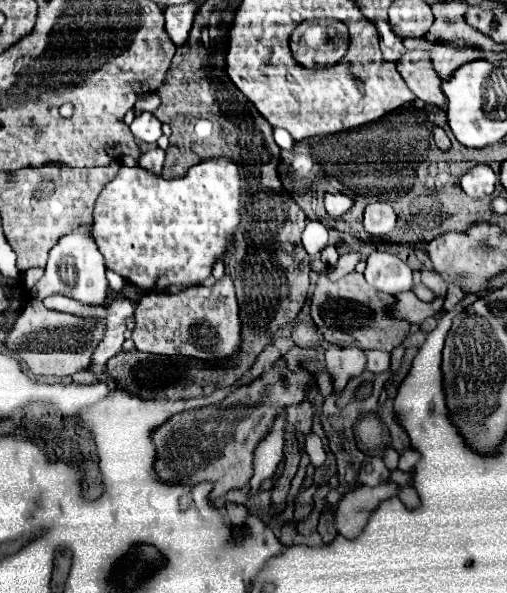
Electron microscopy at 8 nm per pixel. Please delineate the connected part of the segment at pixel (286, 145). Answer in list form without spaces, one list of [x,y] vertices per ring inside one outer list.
[[[274,128],[274,140],[276,140],[276,144],[280,146],[280,148],[284,148],[284,150],[290,150],[292,146],[294,146],[294,140],[288,136],[288,132],[284,132],[282,128]]]

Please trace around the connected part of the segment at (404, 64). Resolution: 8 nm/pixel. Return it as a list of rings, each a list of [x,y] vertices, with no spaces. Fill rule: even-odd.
[[[414,50],[402,54],[398,60],[398,72],[420,100],[438,108],[446,106],[446,98],[440,92],[440,78],[436,76],[432,62],[428,60],[428,52]]]

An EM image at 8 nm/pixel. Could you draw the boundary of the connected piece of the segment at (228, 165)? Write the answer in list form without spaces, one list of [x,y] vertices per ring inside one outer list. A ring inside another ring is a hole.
[[[210,158],[188,170],[184,178],[164,180],[148,170],[122,166],[116,178],[102,190],[94,208],[94,240],[104,254],[106,266],[120,274],[144,294],[166,292],[170,286],[200,286],[210,274],[218,256],[224,256],[240,222],[240,174],[232,160]]]

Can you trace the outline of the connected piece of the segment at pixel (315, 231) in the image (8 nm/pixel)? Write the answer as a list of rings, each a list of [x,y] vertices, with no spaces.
[[[308,222],[302,234],[302,244],[310,256],[318,254],[328,244],[328,228],[322,222]]]

